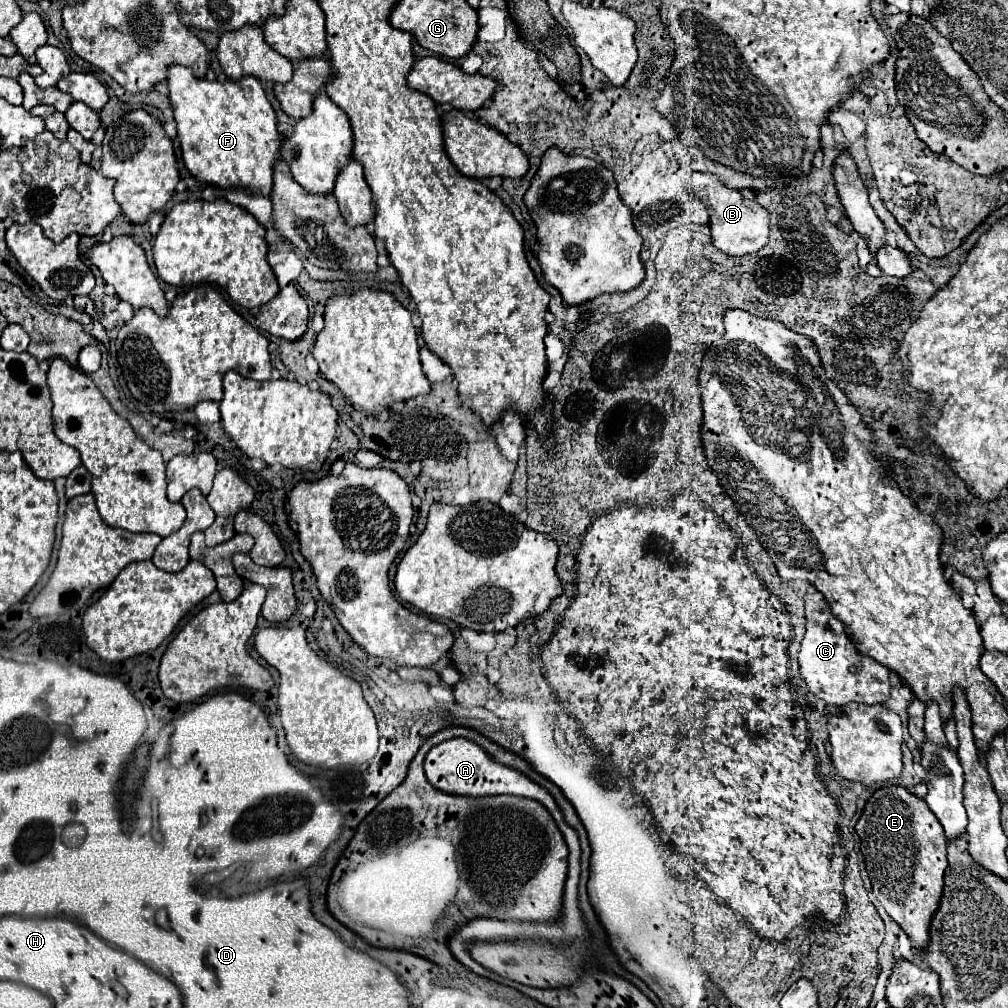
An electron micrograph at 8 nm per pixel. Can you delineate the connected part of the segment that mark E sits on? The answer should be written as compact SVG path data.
M883 786L869 798L855 830L861 838L861 852L873 884L875 898L881 902L885 912L903 928L913 948L919 952L925 950L929 944L929 924L943 896L943 872L947 868L947 838L943 834L943 828L939 826L939 820L935 818L935 814L931 814L929 806L915 794L907 792L901 786Z

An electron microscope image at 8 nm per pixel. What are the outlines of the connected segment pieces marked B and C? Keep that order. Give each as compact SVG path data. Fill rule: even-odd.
M693 172L689 180L689 188L707 206L711 242L721 252L729 256L745 256L745 254L753 254L755 250L761 250L769 242L769 214L751 196L745 196L737 190L723 186L713 174L707 172Z
M807 592L805 596L805 630L799 648L799 670L817 698L833 706L845 706L849 702L871 706L883 704L889 698L889 670L855 650L821 592Z

